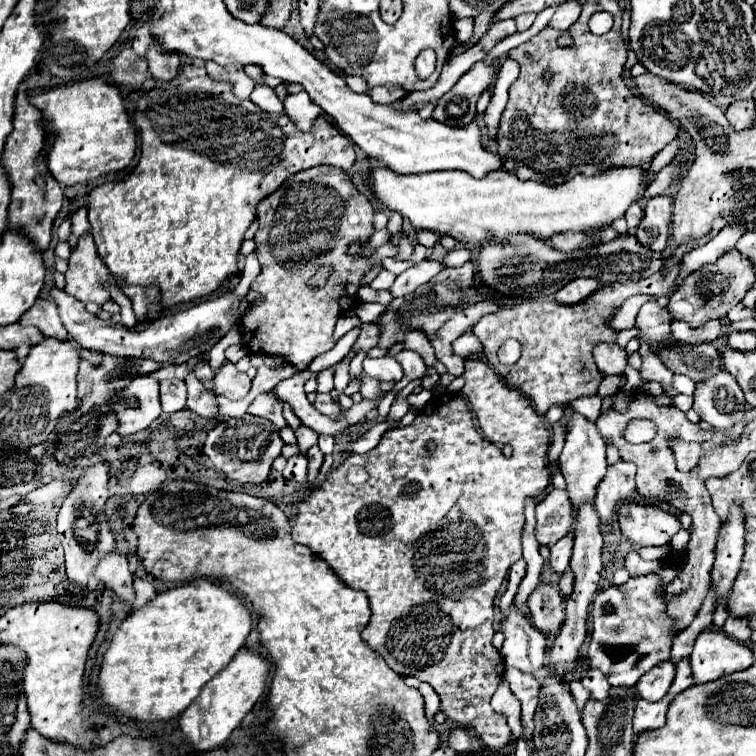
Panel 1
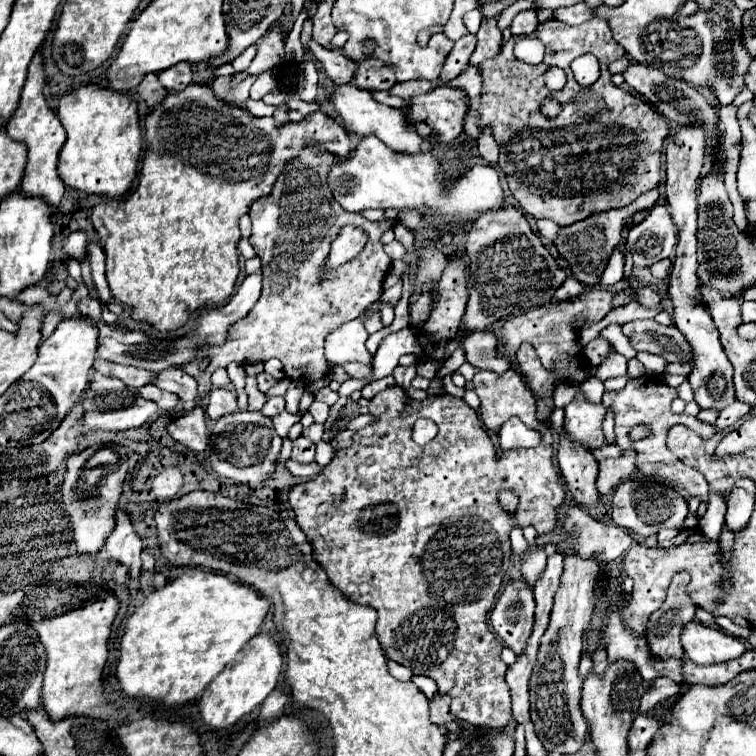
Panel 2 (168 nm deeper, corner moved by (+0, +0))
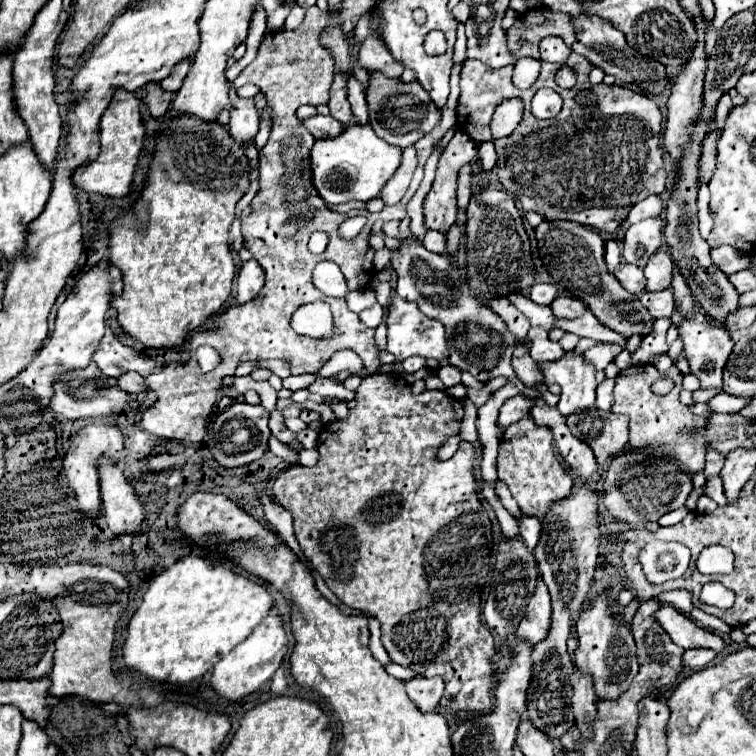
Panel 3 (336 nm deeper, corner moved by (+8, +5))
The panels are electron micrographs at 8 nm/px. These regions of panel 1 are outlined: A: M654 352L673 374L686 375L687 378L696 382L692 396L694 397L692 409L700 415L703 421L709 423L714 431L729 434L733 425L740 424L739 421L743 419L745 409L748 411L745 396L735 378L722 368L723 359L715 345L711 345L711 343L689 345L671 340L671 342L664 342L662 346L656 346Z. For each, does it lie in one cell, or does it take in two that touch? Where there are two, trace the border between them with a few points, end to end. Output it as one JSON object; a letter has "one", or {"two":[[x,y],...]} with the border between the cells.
{"A":{"two":[[722,368],[710,377],[696,382]]}}

